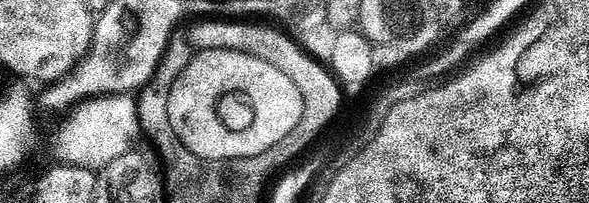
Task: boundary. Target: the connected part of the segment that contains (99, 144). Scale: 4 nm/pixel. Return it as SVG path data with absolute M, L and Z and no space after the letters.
M127 93L88 98L74 106L69 111L68 118L70 127L62 126L58 130L61 161L66 164L86 164L89 158L98 158L101 154L110 156L118 151L129 151L133 147L130 145L133 144L134 137L139 137L140 134L138 104Z

